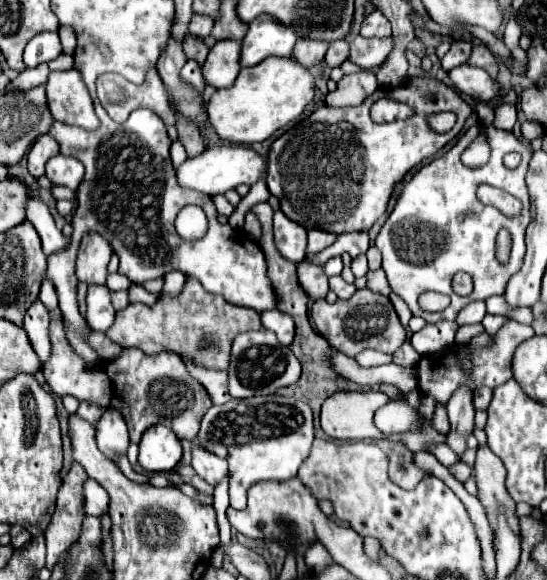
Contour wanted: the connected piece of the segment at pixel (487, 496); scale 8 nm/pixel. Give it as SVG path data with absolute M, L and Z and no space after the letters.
M479 448L477 450L477 462L475 462L475 480L477 480L477 498L483 504L491 530L493 530L493 550L497 554L497 526L499 526L499 508L503 508L505 518L507 518L507 526L511 528L513 534L517 534L517 538L521 538L519 534L519 516L515 514L515 502L509 498L509 492L505 490L505 466L503 462L487 448Z

